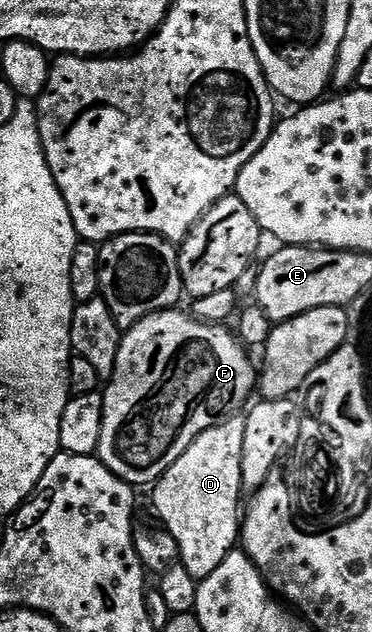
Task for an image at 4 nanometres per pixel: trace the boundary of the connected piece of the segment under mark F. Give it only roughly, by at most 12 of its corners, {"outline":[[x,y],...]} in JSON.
{"outline":[[175,308],[123,333],[97,457],[157,482],[255,393],[230,328]]}

